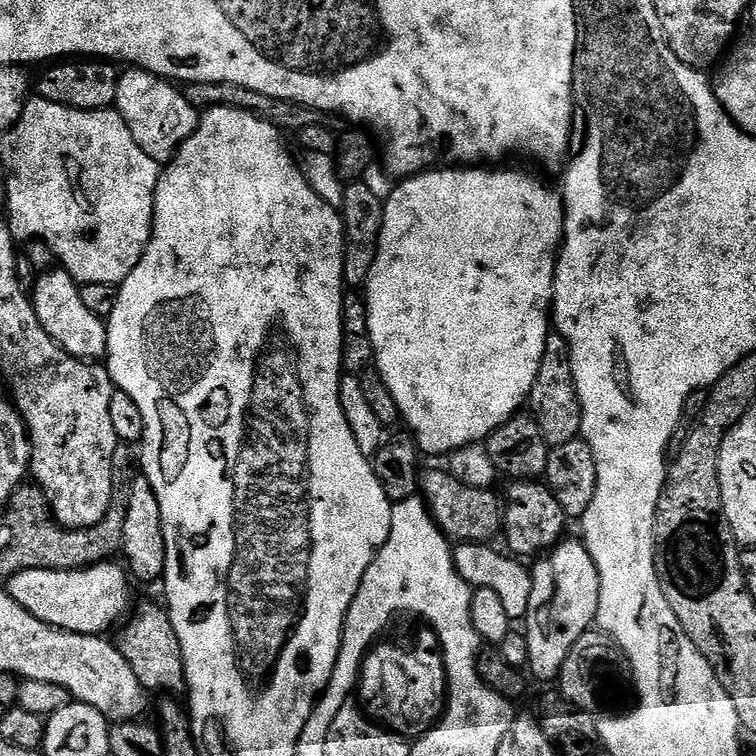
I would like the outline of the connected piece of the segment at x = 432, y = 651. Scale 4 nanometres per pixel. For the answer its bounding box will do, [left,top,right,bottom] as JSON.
[341,605,454,745]

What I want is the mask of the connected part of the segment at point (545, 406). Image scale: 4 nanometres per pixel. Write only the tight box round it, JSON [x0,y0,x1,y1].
[530,334,580,449]

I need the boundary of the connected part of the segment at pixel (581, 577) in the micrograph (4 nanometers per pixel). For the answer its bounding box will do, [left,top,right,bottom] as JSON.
[526,539,600,681]

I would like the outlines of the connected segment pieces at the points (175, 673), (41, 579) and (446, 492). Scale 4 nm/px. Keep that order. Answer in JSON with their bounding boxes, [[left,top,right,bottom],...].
[[114,604,186,694],[6,562,132,636],[422,467,502,542]]

